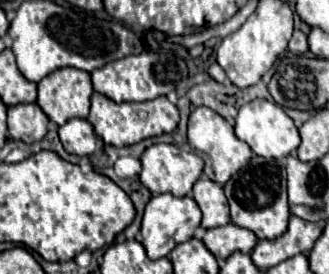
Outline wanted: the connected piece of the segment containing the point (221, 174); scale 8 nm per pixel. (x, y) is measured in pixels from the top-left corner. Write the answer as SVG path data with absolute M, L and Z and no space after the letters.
M200 106L200 110L194 110L190 114L190 122L188 122L188 144L194 152L202 152L206 154L206 158L210 160L210 168L206 168L206 176L218 184L226 184L228 178L232 178L232 174L236 174L236 170L244 168L250 158L252 158L252 150L246 142L238 140L234 134L234 128L220 118L220 114L216 114L214 110L208 110L204 106Z

